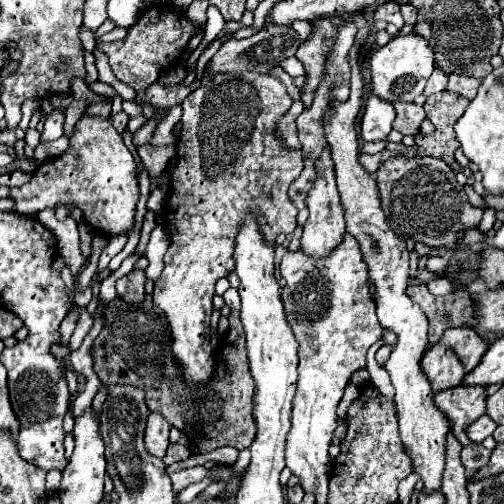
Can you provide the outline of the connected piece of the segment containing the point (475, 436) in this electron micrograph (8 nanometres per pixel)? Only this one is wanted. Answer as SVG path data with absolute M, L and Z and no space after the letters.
M483 414L467 428L467 436L471 438L471 442L483 442L487 436L493 434L495 428L497 428L497 424L487 414Z

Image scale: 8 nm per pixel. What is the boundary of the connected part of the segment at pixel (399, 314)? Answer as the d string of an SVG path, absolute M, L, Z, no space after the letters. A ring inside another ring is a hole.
M361 12L349 14L359 32L357 42L351 50L351 94L345 102L337 102L331 106L329 114L325 116L325 136L331 146L331 158L335 162L335 174L337 174L337 188L341 194L341 204L345 208L345 220L347 220L347 232L355 236L355 240L361 244L363 260L369 266L369 278L375 282L377 288L377 318L379 322L393 330L397 334L397 344L385 362L385 370L391 376L391 384L395 388L395 408L399 418L399 434L405 446L405 454L411 458L413 472L421 476L423 488L421 492L437 492L441 490L441 478L445 470L445 444L449 434L449 422L445 414L439 412L439 408L433 402L433 390L429 386L429 380L419 368L419 360L427 348L427 316L423 310L411 302L405 294L407 278L409 278L409 250L405 248L405 242L397 238L397 234L389 228L385 214L381 210L377 184L363 170L363 166L357 162L359 154L359 142L355 132L355 118L361 108L361 94L363 94L363 76L359 66L359 44L365 42L367 34L371 34L371 26L363 18ZM373 244L377 244L377 252L373 250Z

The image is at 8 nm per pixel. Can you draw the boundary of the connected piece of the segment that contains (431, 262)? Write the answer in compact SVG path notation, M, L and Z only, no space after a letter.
M429 256L426 268L432 273L440 273L449 267L449 263L440 256Z

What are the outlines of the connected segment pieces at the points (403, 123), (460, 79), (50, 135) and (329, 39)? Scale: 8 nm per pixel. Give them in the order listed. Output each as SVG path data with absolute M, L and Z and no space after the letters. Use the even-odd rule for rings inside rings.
M397 102L393 104L395 106L395 112L397 112L397 118L393 122L393 130L401 132L401 134L411 134L411 136L417 136L419 134L419 124L421 120L425 118L425 110L423 106L415 104L415 102Z
M451 74L451 76L449 76L447 90L449 90L449 92L455 92L455 94L461 94L461 96L465 96L465 98L469 98L469 100L471 100L471 98L475 98L479 84L481 84L481 80L479 80L479 78Z
M55 110L49 114L49 118L45 120L45 128L41 132L41 144L53 142L59 136L63 136L63 120L65 120L63 110Z
M317 20L313 22L313 34L311 38L299 46L297 58L303 62L307 70L307 80L305 80L305 90L303 90L303 104L309 106L313 100L313 92L323 76L323 66L325 66L325 54L329 52L329 46L333 44L335 36L335 26L333 20Z

